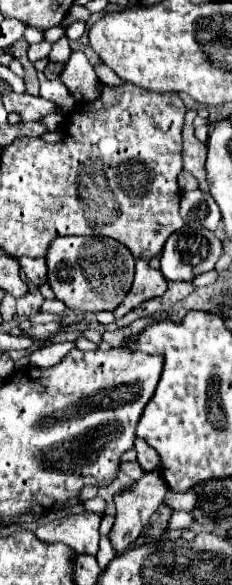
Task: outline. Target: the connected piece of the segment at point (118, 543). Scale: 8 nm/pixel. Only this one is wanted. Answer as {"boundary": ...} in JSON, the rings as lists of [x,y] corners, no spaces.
{"boundary":[[[153,469],[153,471],[145,471],[139,481],[135,481],[131,487],[127,487],[127,489],[123,489],[123,491],[119,491],[115,495],[117,515],[115,515],[115,525],[113,525],[113,531],[111,531],[109,539],[111,539],[111,545],[115,547],[117,553],[127,551],[137,541],[137,537],[141,535],[143,527],[149,523],[149,519],[153,517],[157,507],[163,503],[167,491],[169,489],[165,485],[165,479],[161,477],[161,471]]]}

